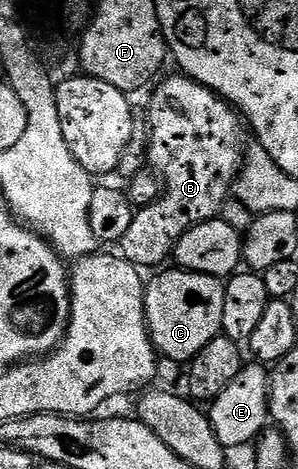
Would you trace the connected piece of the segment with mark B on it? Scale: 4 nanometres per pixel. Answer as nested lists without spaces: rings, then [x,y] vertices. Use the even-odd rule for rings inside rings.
[[[177,77],[166,78],[155,88],[154,95],[150,98],[150,110],[148,109],[148,162],[164,183],[164,189],[152,205],[143,206],[135,213],[132,225],[128,227],[128,232],[124,232],[120,243],[121,257],[127,258],[132,265],[139,268],[161,267],[161,262],[173,255],[184,232],[188,232],[196,224],[221,215],[222,205],[231,197],[232,187],[244,161],[242,130],[238,127],[240,118],[234,107],[225,98],[218,97],[213,90],[195,82],[193,78]]]

